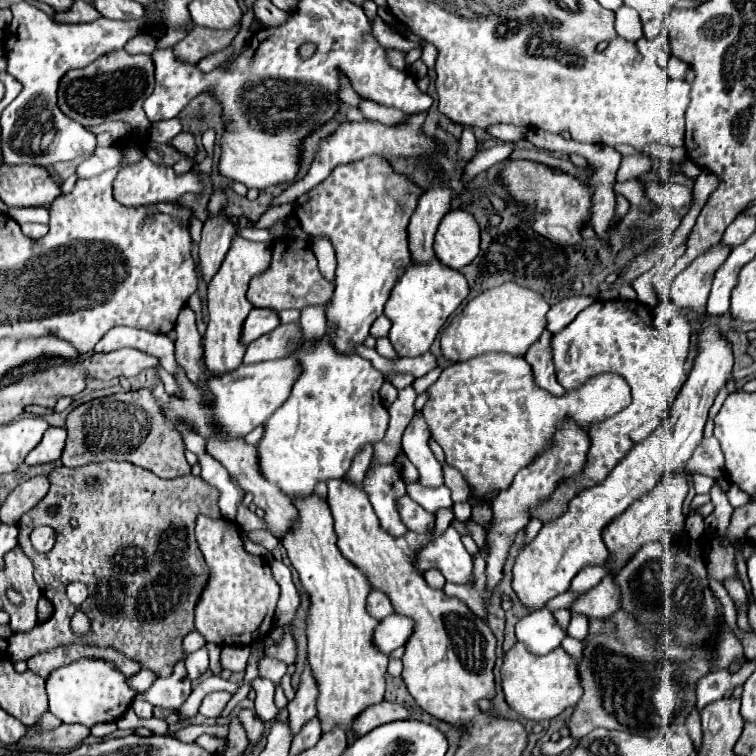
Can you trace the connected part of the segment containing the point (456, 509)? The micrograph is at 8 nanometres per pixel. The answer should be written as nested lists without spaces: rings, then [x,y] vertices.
[[[460,502],[460,504],[452,504],[452,514],[454,514],[454,520],[458,522],[466,522],[470,518],[470,512],[472,512],[472,506],[470,502]]]

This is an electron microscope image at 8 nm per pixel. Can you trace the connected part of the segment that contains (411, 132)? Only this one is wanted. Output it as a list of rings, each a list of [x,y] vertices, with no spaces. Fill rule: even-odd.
[[[425,112],[419,114],[412,114],[406,118],[404,124],[400,126],[392,126],[392,128],[386,128],[384,124],[380,122],[346,122],[342,124],[332,136],[328,136],[322,144],[320,144],[320,150],[316,154],[316,160],[308,172],[308,176],[304,176],[302,180],[296,180],[292,182],[278,198],[272,200],[272,206],[280,206],[280,204],[292,204],[296,198],[300,198],[302,194],[306,194],[310,188],[314,188],[316,184],[320,184],[334,166],[338,164],[348,164],[348,162],[354,162],[354,160],[362,160],[366,156],[372,156],[372,154],[382,154],[382,156],[420,156],[424,152],[438,152],[440,146],[422,134],[420,126],[424,124],[426,120]]]

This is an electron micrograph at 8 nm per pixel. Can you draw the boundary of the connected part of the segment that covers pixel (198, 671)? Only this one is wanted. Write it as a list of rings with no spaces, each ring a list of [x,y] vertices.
[[[206,646],[198,648],[196,652],[192,652],[186,658],[186,670],[188,670],[190,680],[196,680],[198,676],[202,676],[208,670],[208,650],[206,650]]]

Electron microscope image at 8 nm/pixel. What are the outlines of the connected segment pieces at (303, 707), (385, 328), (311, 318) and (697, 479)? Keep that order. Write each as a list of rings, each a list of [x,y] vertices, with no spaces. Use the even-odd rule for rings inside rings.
[[[308,666],[302,674],[302,682],[298,686],[296,698],[288,704],[288,724],[290,724],[292,736],[296,736],[296,732],[300,732],[300,728],[312,716],[316,716],[316,694],[318,694],[316,680],[312,678],[310,666]]]
[[[382,314],[382,316],[372,324],[370,336],[374,336],[374,338],[382,338],[382,336],[388,336],[388,332],[390,332],[390,320]]]
[[[308,306],[302,310],[300,326],[306,336],[322,336],[326,332],[324,306]]]
[[[694,476],[694,488],[696,488],[696,494],[708,494],[710,488],[714,486],[714,480],[712,478],[706,478],[706,476]]]

